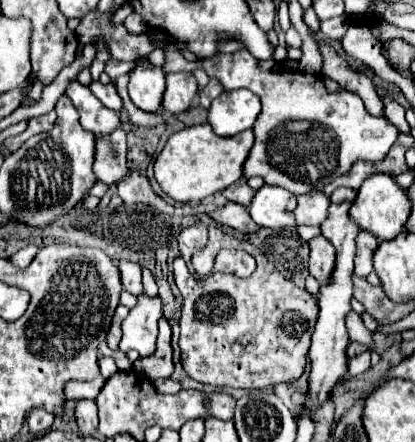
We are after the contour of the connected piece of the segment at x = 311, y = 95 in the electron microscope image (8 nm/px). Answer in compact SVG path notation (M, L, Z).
M165 50L165 64L163 64L165 74L183 72L183 70L193 72L195 68L203 68L209 78L217 78L223 84L225 91L246 88L259 96L263 108L253 126L255 146L251 148L251 154L245 162L245 178L261 176L267 184L281 186L289 192L293 192L295 196L307 194L313 190L323 190L331 180L347 174L351 164L359 158L371 160L371 162L383 160L387 156L389 148L393 146L393 142L397 140L399 130L395 126L391 126L389 120L385 120L383 116L371 116L365 110L361 98L357 98L357 94L353 94L353 92L347 92L347 90L339 90L335 94L327 92L323 78L319 74L307 74L307 72L299 72L299 70L265 72L259 68L259 60L253 58L247 50L239 50L235 54L217 54L213 58L205 58L199 62L187 62L179 50Z

